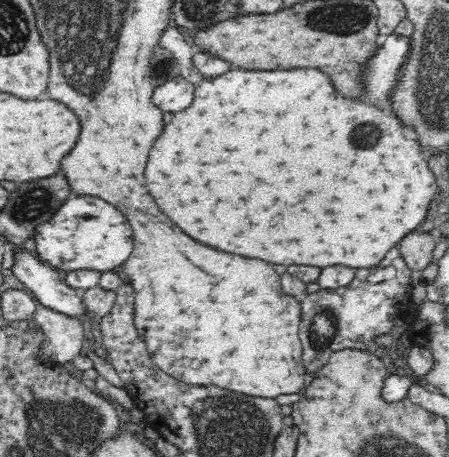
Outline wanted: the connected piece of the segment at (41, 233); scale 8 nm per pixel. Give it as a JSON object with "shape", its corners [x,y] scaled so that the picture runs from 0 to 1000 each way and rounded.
{"shape":[[[174,425],[147,435],[111,484],[80,497],[73,521],[80,560],[138,597],[187,586],[223,597],[265,593],[296,551],[294,501],[281,475],[245,444],[200,427]]]}

